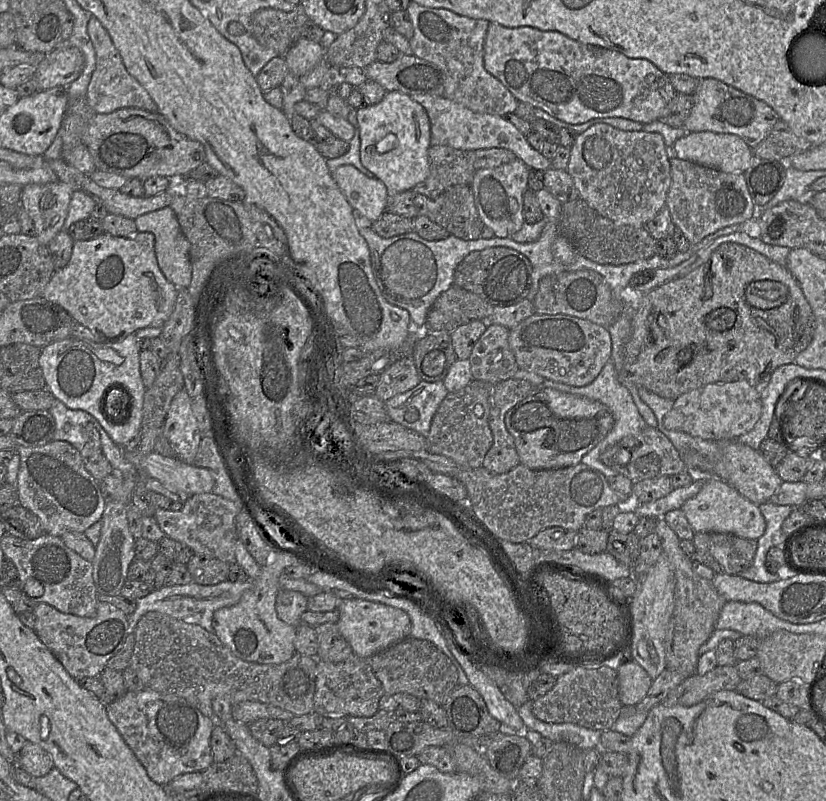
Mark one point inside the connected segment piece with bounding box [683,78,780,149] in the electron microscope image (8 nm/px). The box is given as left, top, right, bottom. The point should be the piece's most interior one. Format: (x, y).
(717, 107)

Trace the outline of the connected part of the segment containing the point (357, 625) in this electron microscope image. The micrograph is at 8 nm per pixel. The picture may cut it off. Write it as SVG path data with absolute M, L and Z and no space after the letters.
M338 598L337 609L339 610L337 627L351 646L353 653L360 658L370 659L376 653L384 651L410 636L410 617L399 608L358 598Z

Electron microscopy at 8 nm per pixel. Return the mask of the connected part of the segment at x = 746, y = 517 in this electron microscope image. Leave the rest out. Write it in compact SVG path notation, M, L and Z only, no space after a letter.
M717 477L707 479L699 493L687 500L681 509L696 533L726 533L758 540L766 530L766 521L759 505L752 503L729 483Z

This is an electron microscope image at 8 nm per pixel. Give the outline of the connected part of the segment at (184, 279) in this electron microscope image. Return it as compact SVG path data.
M168 206L135 219L138 232L150 232L155 238L158 266L165 278L177 289L187 289L192 279L190 244Z

